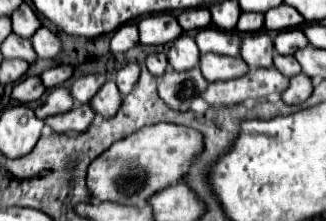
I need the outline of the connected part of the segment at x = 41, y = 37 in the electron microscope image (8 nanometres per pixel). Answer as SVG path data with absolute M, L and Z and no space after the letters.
M41 26L33 36L31 36L33 50L37 52L39 58L55 58L57 52L61 50L59 38L45 26Z

